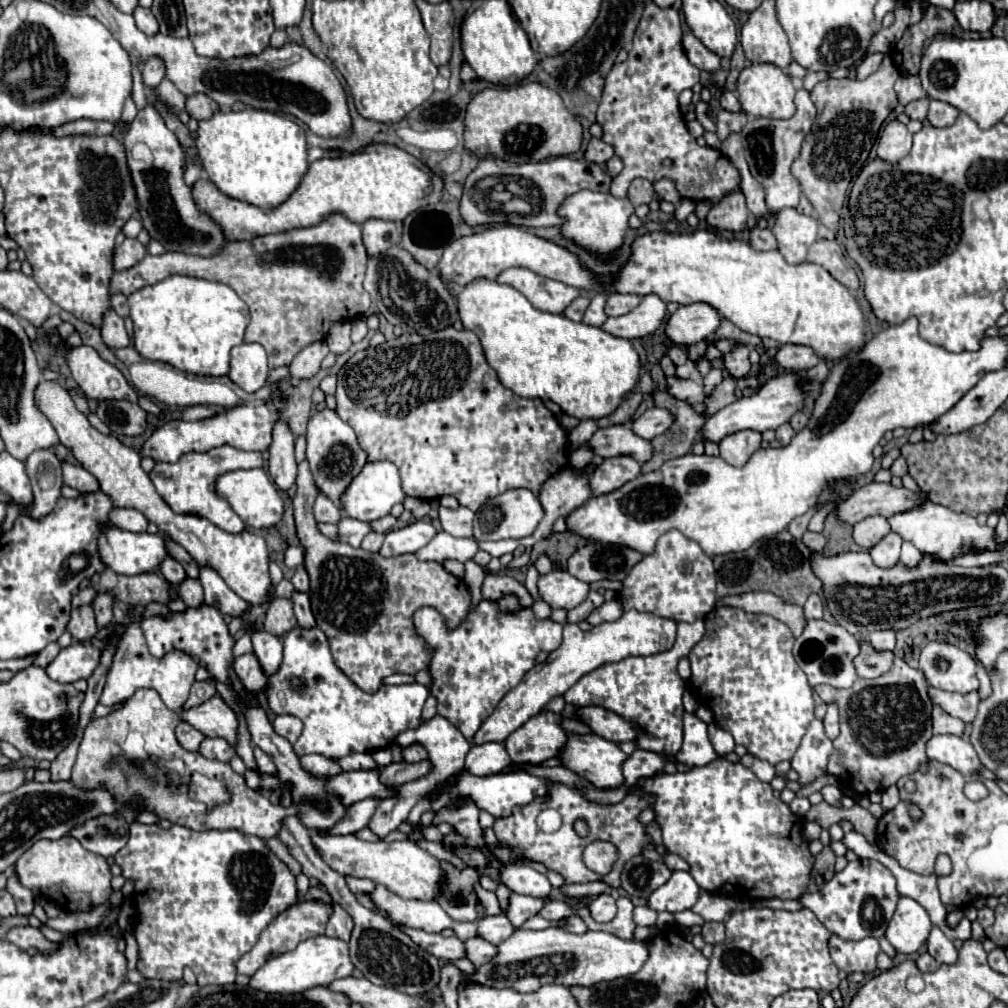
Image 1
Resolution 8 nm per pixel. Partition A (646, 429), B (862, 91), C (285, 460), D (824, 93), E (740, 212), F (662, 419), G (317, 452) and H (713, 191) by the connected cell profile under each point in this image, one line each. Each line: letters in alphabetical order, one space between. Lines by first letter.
A F
B D
C
E
G
H

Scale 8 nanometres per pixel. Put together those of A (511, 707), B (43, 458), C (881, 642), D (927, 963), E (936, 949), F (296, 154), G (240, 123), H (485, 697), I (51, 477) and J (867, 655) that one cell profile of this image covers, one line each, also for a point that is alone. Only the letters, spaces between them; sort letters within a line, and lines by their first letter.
A
B I
C
D
E
F G
H
J

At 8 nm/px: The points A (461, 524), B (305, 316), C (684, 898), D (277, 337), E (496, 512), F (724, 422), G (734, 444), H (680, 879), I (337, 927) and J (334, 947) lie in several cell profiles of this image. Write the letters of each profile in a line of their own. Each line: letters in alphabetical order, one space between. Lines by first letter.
A
B D
C H
E
F
G
I
J

